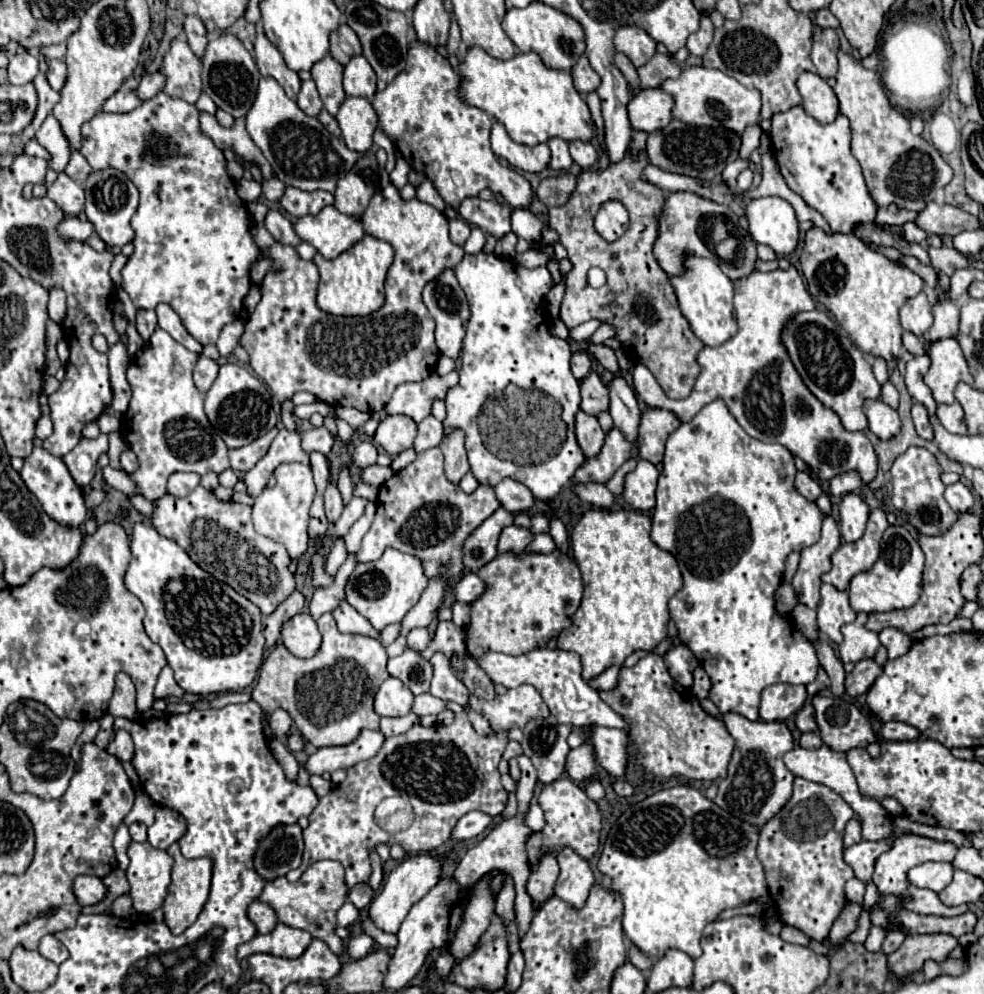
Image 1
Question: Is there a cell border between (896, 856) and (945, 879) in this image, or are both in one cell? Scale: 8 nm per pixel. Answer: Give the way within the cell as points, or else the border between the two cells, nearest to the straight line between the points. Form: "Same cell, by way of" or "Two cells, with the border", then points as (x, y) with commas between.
Two cells, with the border (910, 885), (909, 880), (907, 879), (907, 875), (913, 867), (916, 867), (917, 865), (922, 865), (923, 863), (929, 861), (951, 862)

